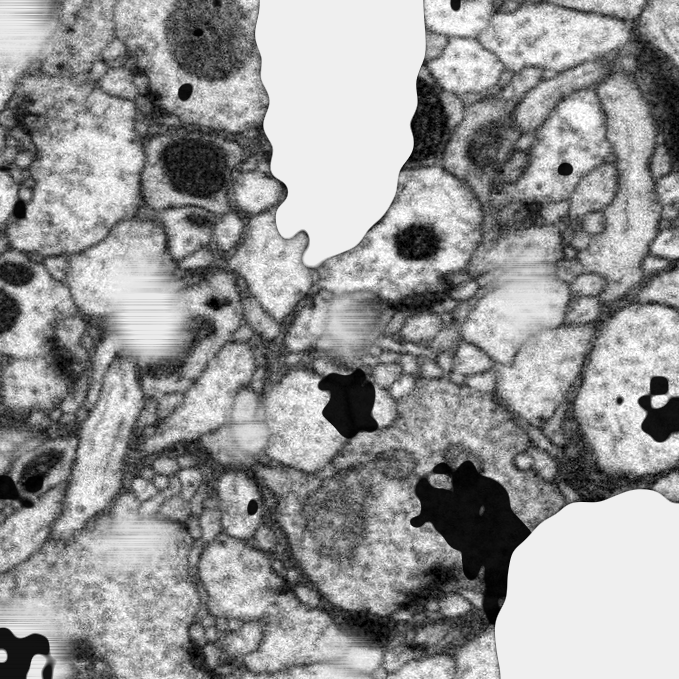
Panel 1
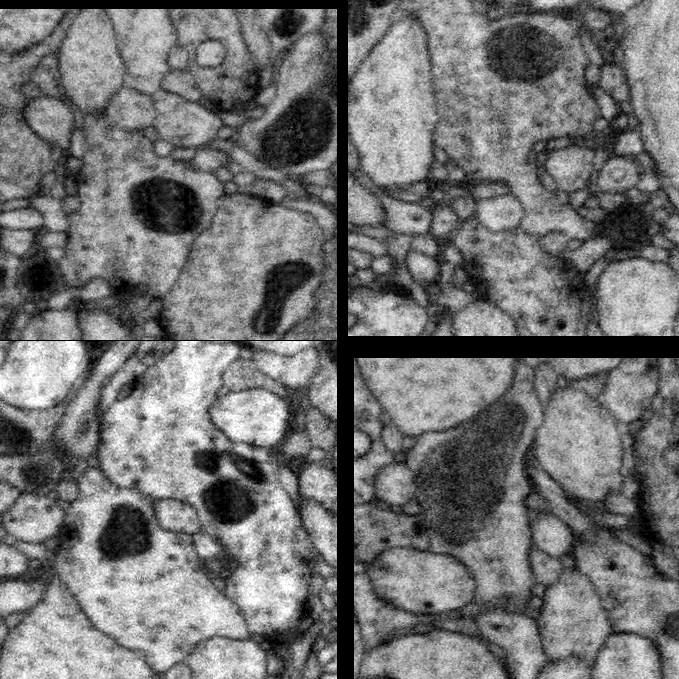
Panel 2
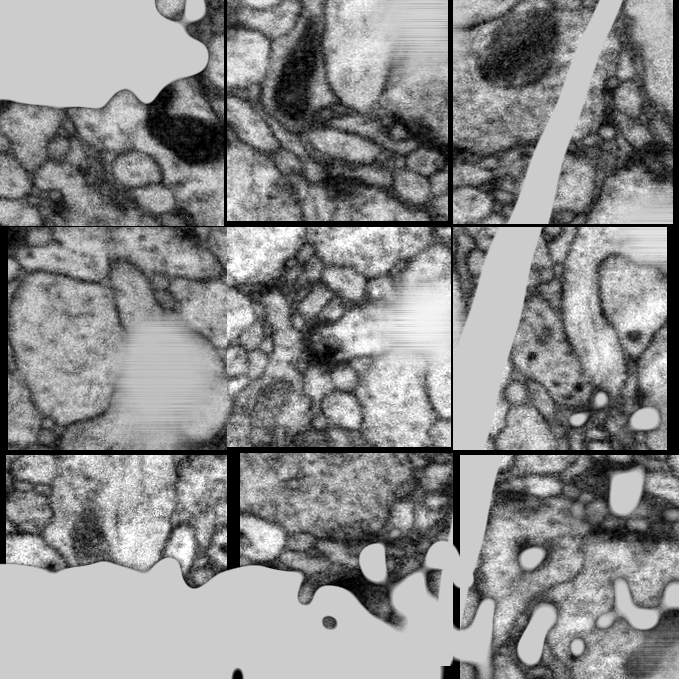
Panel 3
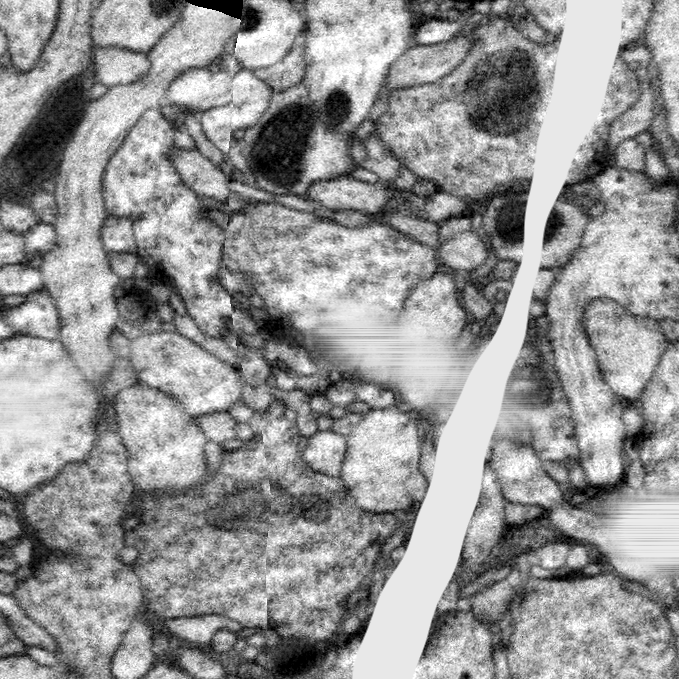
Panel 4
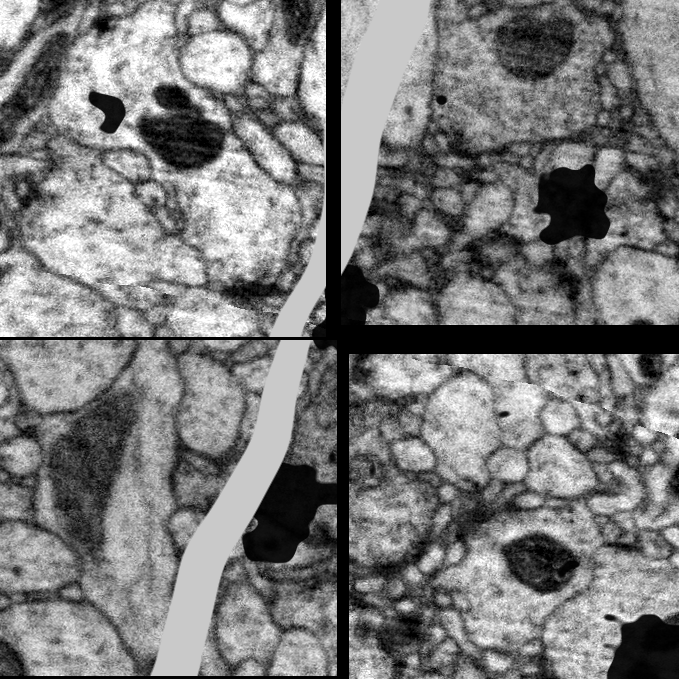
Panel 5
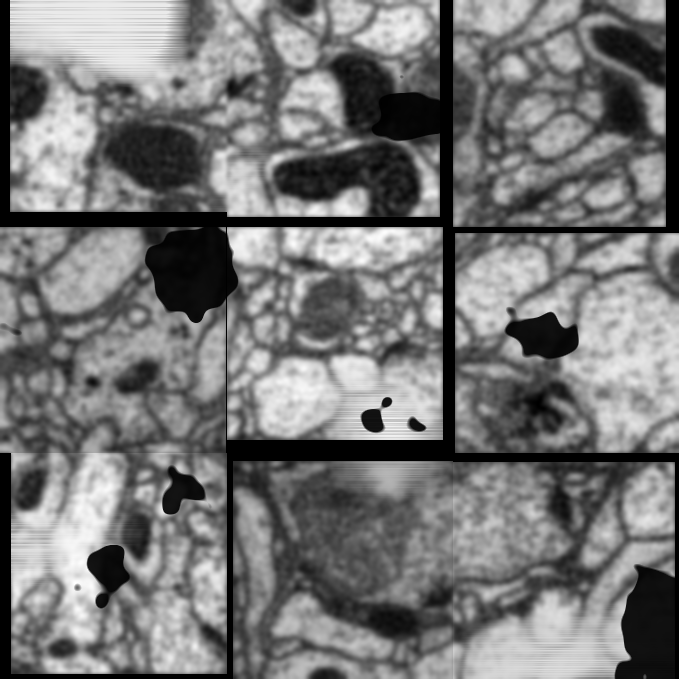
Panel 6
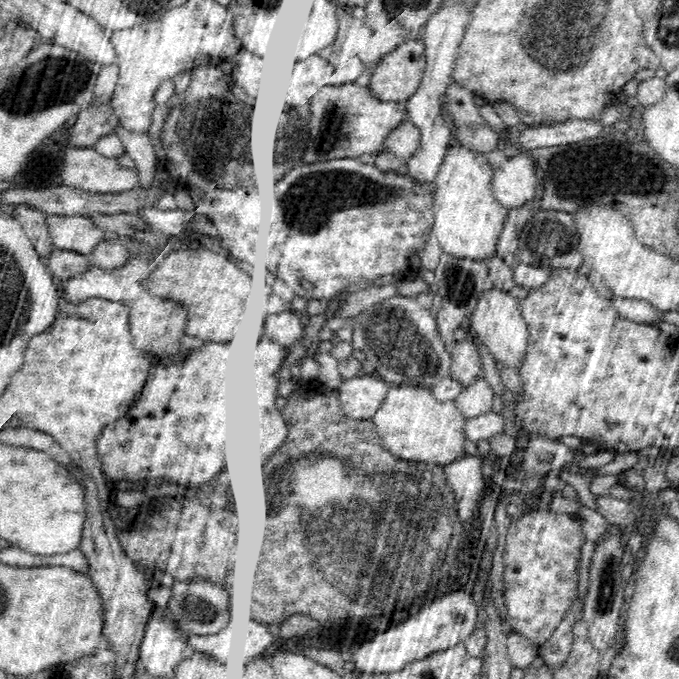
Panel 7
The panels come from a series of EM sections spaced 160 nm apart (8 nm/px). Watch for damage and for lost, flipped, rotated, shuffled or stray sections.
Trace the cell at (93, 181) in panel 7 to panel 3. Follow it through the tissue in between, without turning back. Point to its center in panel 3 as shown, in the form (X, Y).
(130, 170)

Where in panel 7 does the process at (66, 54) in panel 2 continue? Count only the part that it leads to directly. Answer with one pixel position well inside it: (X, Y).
(412, 424)

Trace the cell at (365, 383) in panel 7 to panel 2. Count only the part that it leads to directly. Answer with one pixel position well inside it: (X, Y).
(53, 122)

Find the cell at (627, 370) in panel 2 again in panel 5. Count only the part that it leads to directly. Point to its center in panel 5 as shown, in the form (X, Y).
(259, 375)

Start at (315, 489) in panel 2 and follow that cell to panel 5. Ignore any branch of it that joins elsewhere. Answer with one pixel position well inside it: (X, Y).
(307, 147)

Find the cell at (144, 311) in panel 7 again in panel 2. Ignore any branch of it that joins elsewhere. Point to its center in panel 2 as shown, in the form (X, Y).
(579, 447)

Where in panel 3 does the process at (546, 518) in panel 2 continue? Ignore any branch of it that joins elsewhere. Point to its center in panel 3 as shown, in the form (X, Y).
(182, 549)

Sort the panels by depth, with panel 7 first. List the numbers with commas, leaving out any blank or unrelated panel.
7, 6, 1, 4, 3, 5, 2

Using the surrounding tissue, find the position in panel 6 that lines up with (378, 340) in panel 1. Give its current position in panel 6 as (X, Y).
(349, 308)

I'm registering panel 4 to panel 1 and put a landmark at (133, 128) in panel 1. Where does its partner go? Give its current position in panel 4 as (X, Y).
(606, 197)

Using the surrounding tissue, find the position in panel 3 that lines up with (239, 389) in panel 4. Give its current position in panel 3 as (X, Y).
(251, 317)

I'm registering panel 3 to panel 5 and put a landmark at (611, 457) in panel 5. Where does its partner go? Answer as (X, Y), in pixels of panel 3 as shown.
(580, 436)

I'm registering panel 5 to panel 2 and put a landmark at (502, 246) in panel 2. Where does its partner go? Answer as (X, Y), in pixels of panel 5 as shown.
(499, 236)

